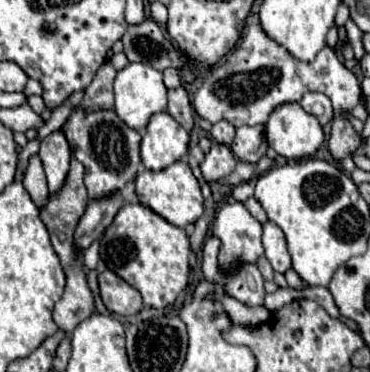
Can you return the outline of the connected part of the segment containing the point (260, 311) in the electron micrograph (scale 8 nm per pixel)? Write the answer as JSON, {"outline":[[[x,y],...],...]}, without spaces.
{"outline":[[[213,295],[215,299],[221,299],[223,305],[227,305],[227,313],[231,317],[233,323],[239,323],[239,325],[261,325],[269,319],[269,311],[265,307],[247,307],[243,303],[239,303],[237,299],[233,297],[217,297]]]}

